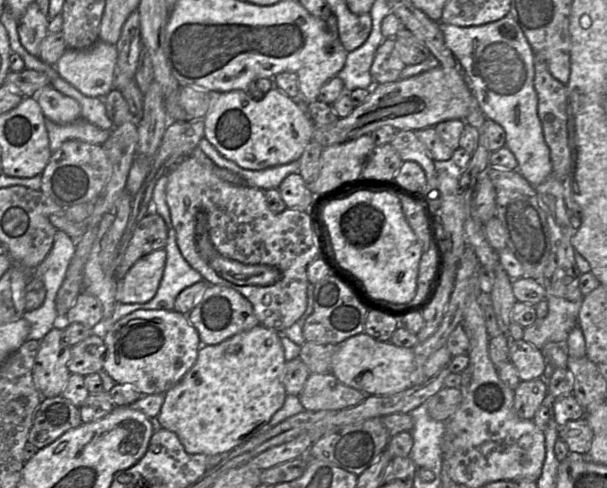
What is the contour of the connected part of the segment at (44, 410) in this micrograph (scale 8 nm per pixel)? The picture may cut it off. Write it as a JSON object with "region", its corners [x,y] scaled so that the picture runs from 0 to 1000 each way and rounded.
{"region":[[[102,809],[71,816],[61,836],[46,906],[69,920],[135,869],[132,838]]]}

